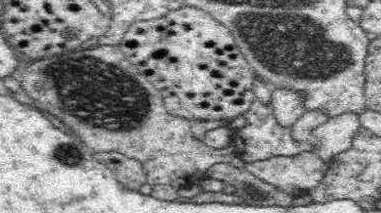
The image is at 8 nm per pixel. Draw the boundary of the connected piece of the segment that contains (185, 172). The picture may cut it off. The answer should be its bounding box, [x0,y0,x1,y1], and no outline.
[19,43,239,190]

